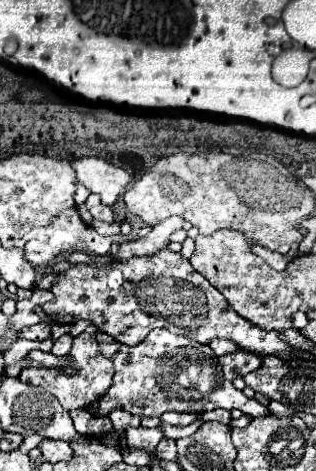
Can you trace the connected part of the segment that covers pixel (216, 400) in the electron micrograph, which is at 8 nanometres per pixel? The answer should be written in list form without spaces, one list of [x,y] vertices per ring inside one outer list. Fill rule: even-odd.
[[[153,330],[145,342],[137,346],[125,346],[117,340],[113,340],[109,334],[99,332],[97,342],[101,348],[101,354],[109,358],[115,364],[115,376],[113,376],[113,386],[105,394],[105,398],[99,400],[97,414],[107,416],[113,408],[123,408],[131,412],[133,416],[161,416],[163,412],[207,412],[215,408],[225,408],[225,410],[241,410],[243,414],[249,414],[253,418],[257,416],[267,416],[271,410],[263,404],[259,404],[255,398],[249,398],[251,404],[247,406],[247,398],[243,396],[241,390],[235,390],[235,386],[219,378],[215,382],[213,378],[213,368],[209,368],[213,362],[205,362],[215,357],[213,351],[207,344],[199,344],[197,341],[185,336],[171,334],[167,330]],[[197,360],[199,368],[187,366],[189,361]]]

